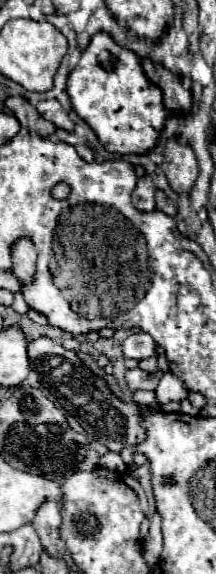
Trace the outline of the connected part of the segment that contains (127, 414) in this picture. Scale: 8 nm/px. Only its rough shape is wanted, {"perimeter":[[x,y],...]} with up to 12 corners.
{"perimeter":[[50,338],[28,344],[40,384],[110,452],[146,440],[142,418],[188,396],[166,372],[156,406],[120,400]]}

